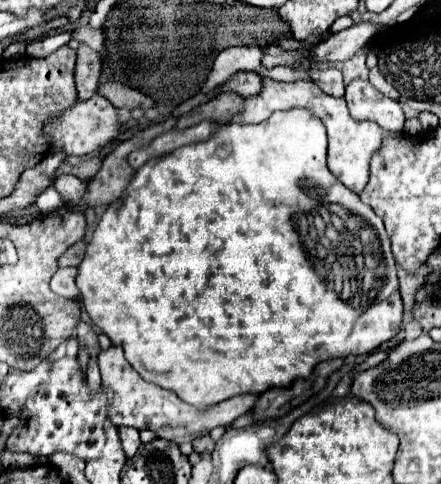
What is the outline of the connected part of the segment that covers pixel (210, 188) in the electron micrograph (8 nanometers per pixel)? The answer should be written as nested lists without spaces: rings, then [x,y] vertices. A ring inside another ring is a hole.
[[[307,110],[275,112],[263,124],[223,124],[209,140],[181,146],[161,158],[145,162],[135,170],[131,182],[121,194],[119,204],[111,204],[101,216],[93,240],[87,244],[83,262],[79,264],[77,288],[93,324],[105,332],[115,346],[125,350],[125,358],[147,380],[167,390],[175,390],[181,400],[195,408],[207,408],[237,394],[259,394],[273,386],[289,386],[295,378],[307,378],[315,364],[327,358],[347,358],[349,354],[367,354],[391,340],[399,332],[403,304],[399,296],[395,258],[387,240],[383,220],[371,206],[345,188],[327,168],[327,134],[317,116]],[[315,198],[315,228],[325,228],[325,234],[315,234],[311,228]],[[347,282],[347,298],[339,296]]]

